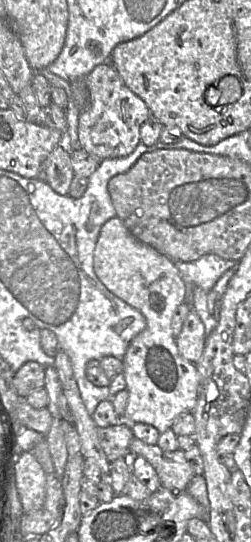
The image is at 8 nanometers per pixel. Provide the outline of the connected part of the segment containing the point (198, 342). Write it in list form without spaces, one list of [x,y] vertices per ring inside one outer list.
[[[195,310],[188,313],[180,334],[176,337],[176,345],[181,356],[196,364],[202,357],[205,346],[205,327]]]

